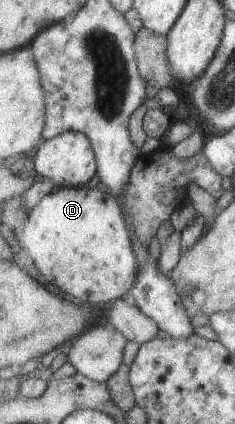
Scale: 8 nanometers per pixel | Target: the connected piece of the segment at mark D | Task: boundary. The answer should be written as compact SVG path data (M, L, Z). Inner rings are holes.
M88 186L57 188L42 197L28 210L26 229L22 231L22 245L39 275L77 303L88 301L93 305L104 306L108 301L122 297L134 283L137 257L131 246L130 230L126 227L121 205L98 186L91 189Z

